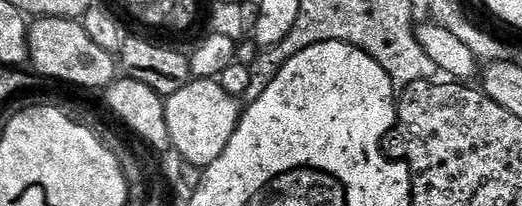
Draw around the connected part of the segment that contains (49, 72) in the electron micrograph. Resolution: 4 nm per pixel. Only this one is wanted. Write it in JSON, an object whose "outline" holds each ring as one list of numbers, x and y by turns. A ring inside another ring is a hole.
{"outline":[[40,16,30,25,27,34,27,51,30,63,43,76,51,80,64,80,79,88,106,89,117,76,117,60,112,53,101,50,89,34,85,34,78,19],[116,68,116,72,115,72]]}

